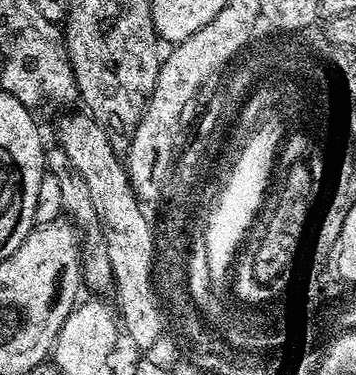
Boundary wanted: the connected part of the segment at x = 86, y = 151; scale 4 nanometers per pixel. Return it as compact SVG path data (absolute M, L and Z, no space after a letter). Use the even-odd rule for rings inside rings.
M81 114L82 116L66 116L63 118L62 121L58 124L58 140L56 140L57 147L62 148L65 154L68 154L68 158L72 160L72 165L75 166L76 170L80 172L82 178L84 178L85 182L88 184L89 193L92 194L92 205L94 205L96 210L96 218L99 220L99 226L102 232L102 238L106 242L107 250L108 250L108 257L109 261L111 262L112 266L112 274L114 275L113 280L113 289L115 291L118 290L118 304L116 303L117 311L120 313L120 324L121 327L124 329L125 335L126 332L129 338L140 348L150 348L152 347L158 340L162 328L164 332L164 321L159 318L158 313L156 313L154 309L154 299L151 299L150 293L150 281L149 274L151 273L151 253L154 250L154 241L151 239L151 235L154 233L155 229L152 227L152 220L151 217L146 217L147 210L144 207L142 201L139 200L136 193L133 190L133 184L130 181L130 176L127 172L127 165L124 163L123 157L113 152L112 145L108 140L108 134L105 130L94 120L89 114Z

